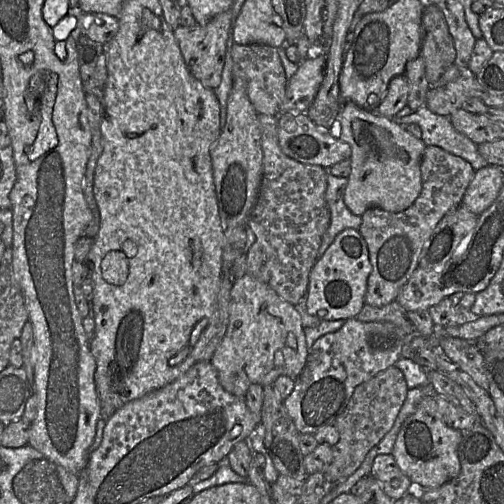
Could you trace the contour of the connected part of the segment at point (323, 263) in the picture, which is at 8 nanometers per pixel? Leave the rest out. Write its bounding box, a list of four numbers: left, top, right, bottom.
[307,228,372,321]

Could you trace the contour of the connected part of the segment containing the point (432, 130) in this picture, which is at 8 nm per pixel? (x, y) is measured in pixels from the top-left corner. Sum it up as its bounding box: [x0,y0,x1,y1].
[394,105,489,171]

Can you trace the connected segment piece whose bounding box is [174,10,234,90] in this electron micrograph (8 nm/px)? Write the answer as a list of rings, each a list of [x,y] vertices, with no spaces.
[[[227,10],[214,16],[205,24],[196,23],[192,27],[179,26],[174,31],[175,39],[191,74],[209,89],[215,90],[221,83],[233,24],[231,10]]]

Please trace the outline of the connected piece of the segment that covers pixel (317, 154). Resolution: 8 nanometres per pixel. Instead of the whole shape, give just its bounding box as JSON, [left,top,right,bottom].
[278,113,351,170]

